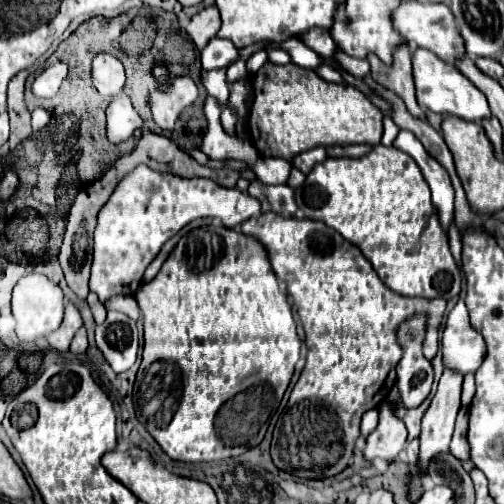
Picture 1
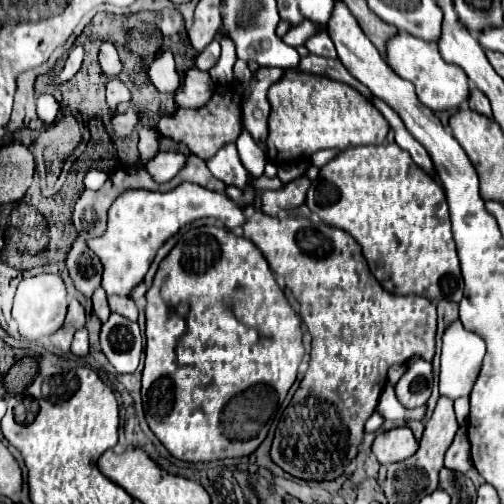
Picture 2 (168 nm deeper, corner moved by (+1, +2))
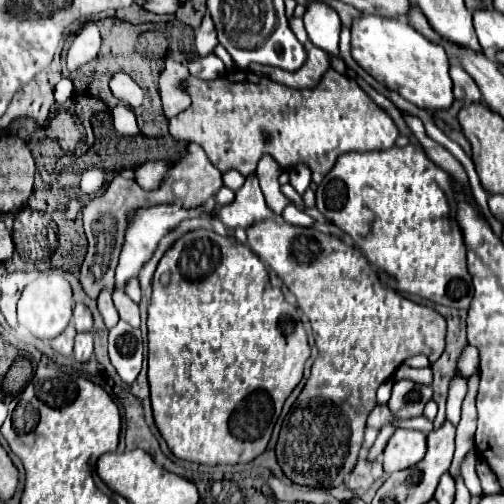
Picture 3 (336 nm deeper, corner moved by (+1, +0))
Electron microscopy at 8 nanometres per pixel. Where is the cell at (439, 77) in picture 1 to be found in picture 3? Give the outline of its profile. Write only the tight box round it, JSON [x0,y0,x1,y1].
[351,15,453,109]

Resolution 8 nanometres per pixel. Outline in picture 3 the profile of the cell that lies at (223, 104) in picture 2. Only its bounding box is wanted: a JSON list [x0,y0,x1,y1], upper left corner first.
[169,69,399,183]

